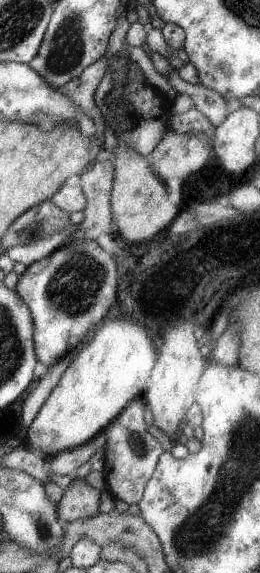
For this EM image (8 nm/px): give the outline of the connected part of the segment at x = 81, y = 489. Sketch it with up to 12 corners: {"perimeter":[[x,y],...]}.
{"perimeter":[[75,478],[60,499],[66,522],[100,515],[102,493]]}

